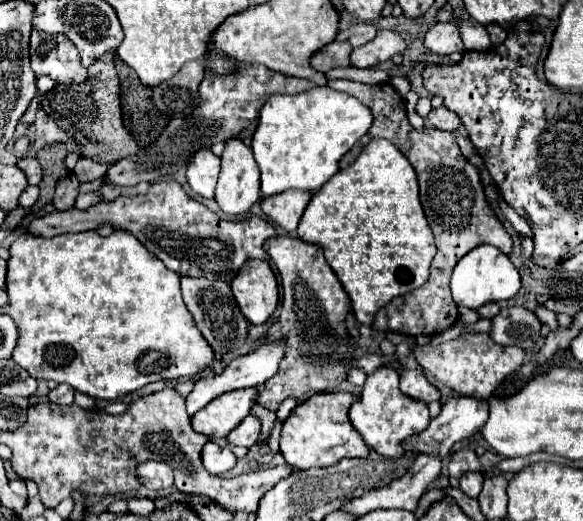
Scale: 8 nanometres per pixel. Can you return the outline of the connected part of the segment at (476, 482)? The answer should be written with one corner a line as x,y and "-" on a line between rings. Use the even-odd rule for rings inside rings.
467,472
463,478
461,478
461,490
469,496
469,498
477,498
479,492
481,492
481,486
483,486
483,474
475,474
475,472

